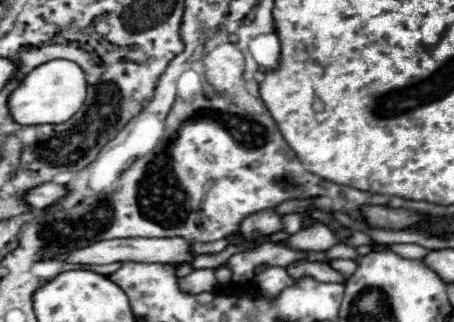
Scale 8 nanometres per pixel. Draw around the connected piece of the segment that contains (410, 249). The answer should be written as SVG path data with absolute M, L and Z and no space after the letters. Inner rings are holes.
M393 244L393 246L389 246L389 250L397 252L403 258L425 258L427 252L429 252L429 250L425 250L423 246L417 246L417 244Z

